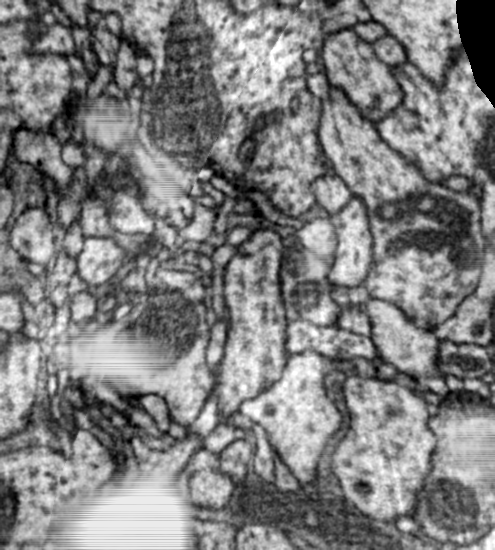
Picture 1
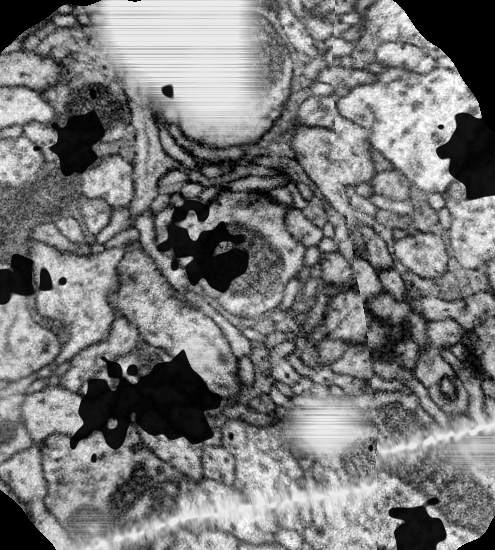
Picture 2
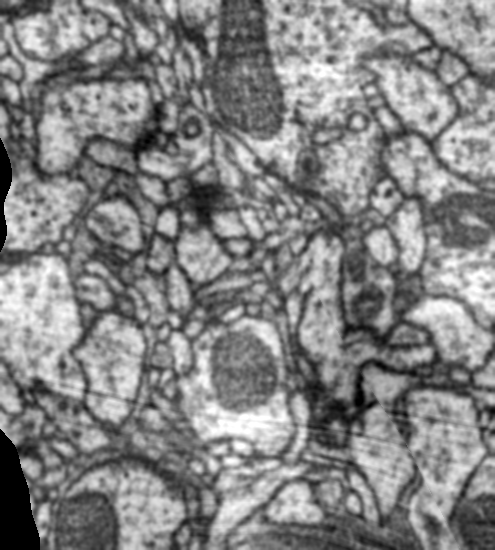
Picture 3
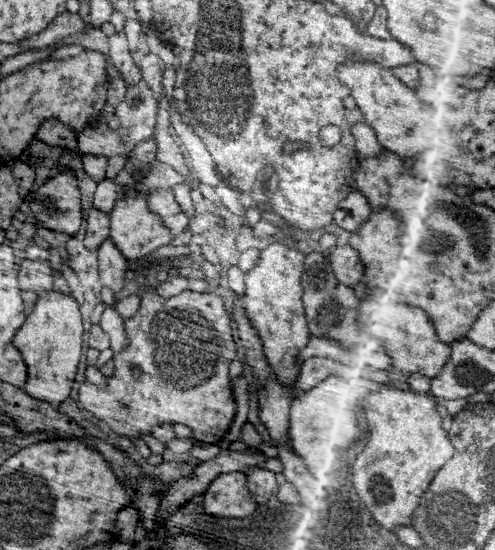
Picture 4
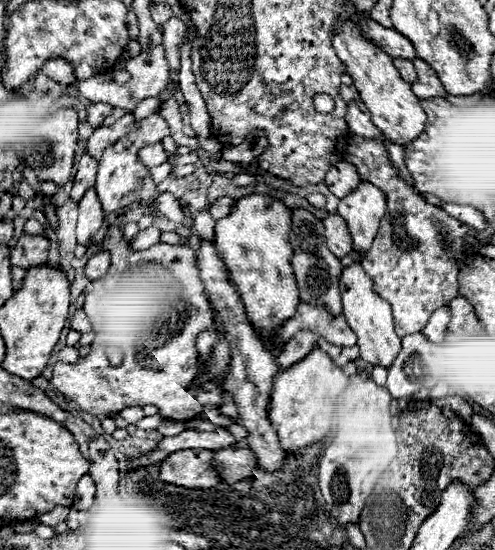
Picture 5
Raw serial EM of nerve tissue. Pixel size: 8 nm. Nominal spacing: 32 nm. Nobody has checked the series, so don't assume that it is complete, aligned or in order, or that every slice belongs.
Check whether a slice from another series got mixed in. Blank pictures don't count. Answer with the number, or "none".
none

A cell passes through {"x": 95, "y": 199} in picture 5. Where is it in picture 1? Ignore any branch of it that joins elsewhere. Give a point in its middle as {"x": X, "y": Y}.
{"x": 83, "y": 306}

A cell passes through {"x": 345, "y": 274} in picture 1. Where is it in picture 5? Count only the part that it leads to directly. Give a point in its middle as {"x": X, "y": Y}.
{"x": 363, "y": 212}

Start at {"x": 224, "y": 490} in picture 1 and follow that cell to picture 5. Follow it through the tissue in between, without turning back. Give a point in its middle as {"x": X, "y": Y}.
{"x": 187, "y": 469}

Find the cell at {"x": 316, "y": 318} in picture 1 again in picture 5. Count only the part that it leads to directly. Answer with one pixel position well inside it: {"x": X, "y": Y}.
{"x": 318, "y": 273}

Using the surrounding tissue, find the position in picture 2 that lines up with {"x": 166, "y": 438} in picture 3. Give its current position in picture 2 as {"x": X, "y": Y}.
{"x": 253, "y": 166}

